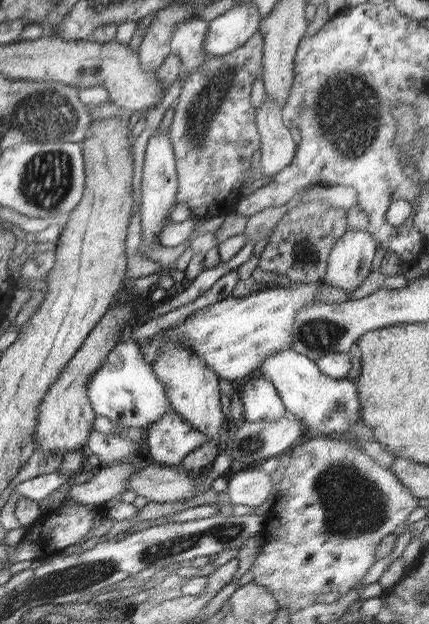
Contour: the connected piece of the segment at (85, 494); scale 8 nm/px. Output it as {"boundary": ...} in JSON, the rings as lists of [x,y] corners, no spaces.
{"boundary":[[[131,460],[104,469],[98,468],[88,482],[71,485],[65,498],[77,500],[83,505],[100,506],[124,492],[127,489],[127,476],[138,470]]]}

